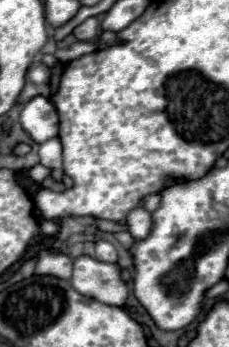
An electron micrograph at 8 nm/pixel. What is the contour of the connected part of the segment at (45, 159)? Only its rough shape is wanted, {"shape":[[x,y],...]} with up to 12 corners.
{"shape":[[58,137],[40,145],[40,163],[50,179],[62,181],[62,145]]}

